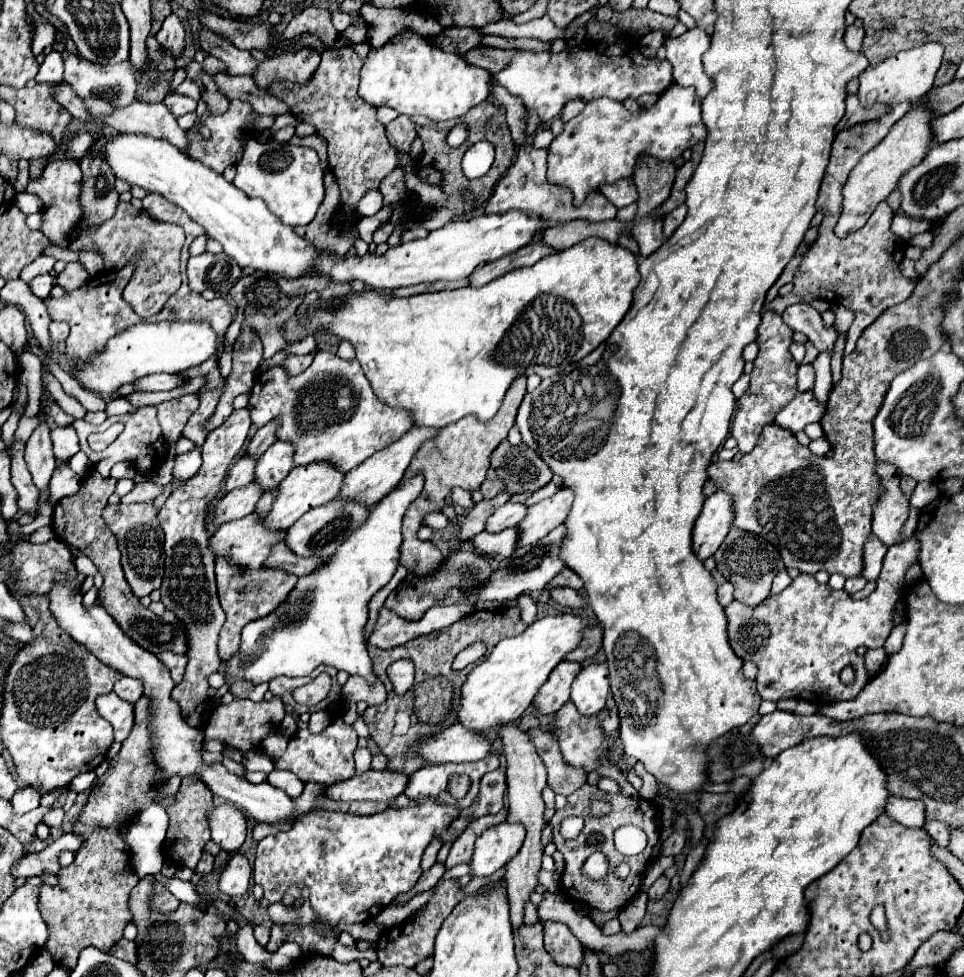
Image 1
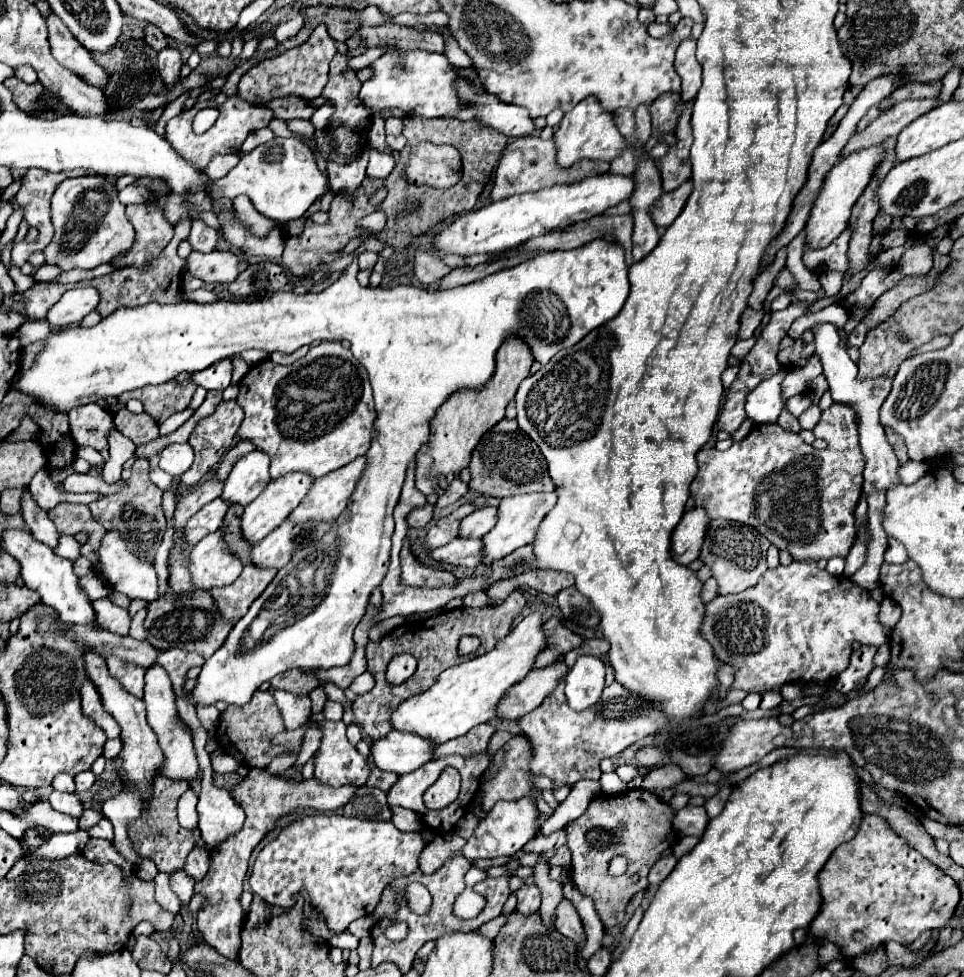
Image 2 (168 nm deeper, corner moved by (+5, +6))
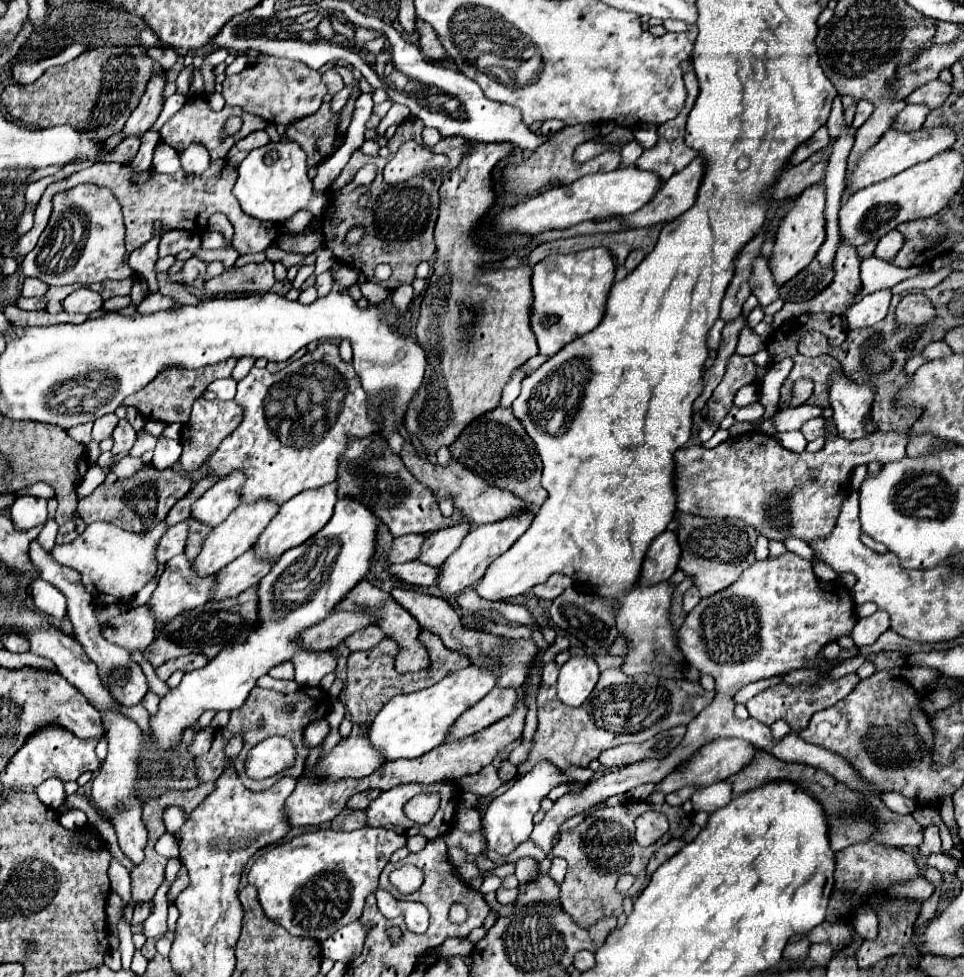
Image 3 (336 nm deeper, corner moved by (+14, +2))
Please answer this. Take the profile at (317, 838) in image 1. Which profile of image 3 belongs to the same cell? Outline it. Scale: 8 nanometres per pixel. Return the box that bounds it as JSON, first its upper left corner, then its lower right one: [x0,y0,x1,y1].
[247,827,405,941]

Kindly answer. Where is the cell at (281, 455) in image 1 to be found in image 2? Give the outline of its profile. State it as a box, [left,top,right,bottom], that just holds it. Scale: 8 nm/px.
[220,451,270,505]

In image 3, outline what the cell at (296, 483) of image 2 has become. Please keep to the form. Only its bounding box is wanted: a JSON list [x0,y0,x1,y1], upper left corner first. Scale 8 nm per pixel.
[193,501,279,577]

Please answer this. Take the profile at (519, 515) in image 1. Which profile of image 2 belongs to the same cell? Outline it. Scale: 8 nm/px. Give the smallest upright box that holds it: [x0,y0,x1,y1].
[458,505,498,539]

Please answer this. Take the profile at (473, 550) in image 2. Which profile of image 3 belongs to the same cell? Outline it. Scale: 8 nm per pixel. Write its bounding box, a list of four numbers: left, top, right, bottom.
[389,559,441,585]

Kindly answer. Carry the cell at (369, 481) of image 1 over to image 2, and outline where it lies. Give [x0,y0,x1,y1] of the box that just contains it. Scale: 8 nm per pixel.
[288,457,366,525]

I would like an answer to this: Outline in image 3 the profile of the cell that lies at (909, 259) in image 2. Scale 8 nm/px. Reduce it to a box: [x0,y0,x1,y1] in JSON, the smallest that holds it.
[875,233,903,263]

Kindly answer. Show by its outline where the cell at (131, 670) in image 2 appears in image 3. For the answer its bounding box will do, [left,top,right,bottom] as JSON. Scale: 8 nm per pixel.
[29,539,147,707]

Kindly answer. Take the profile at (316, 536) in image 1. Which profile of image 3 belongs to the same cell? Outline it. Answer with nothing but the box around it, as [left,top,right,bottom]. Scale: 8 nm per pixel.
[215,547,275,599]

